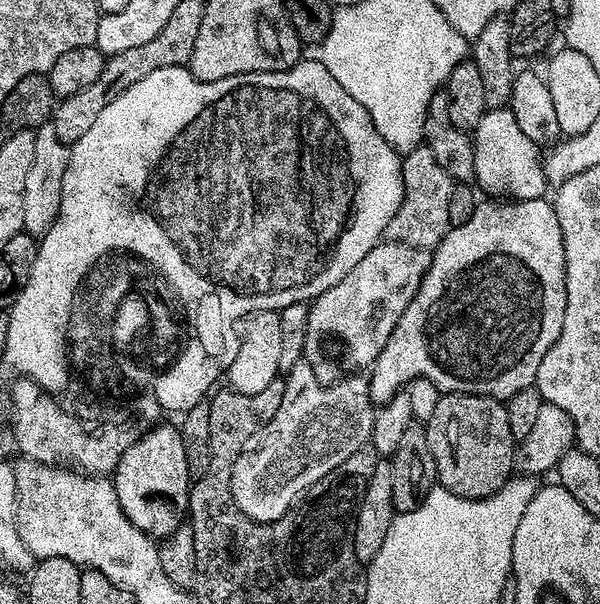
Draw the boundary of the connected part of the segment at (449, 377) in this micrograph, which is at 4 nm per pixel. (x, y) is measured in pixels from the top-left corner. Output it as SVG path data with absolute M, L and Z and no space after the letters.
M544 197L529 201L509 199L484 199L464 222L453 224L448 234L440 241L432 253L432 262L414 295L410 299L410 307L402 311L402 319L394 327L390 339L386 339L386 347L378 355L378 359L370 367L368 390L373 406L385 405L394 394L401 392L409 381L415 377L430 379L444 393L481 393L484 397L507 399L518 391L535 386L538 366L542 364L542 355L550 351L550 347L558 339L562 331L562 319L566 315L566 259L562 243L562 227L558 227L558 215L555 204Z

